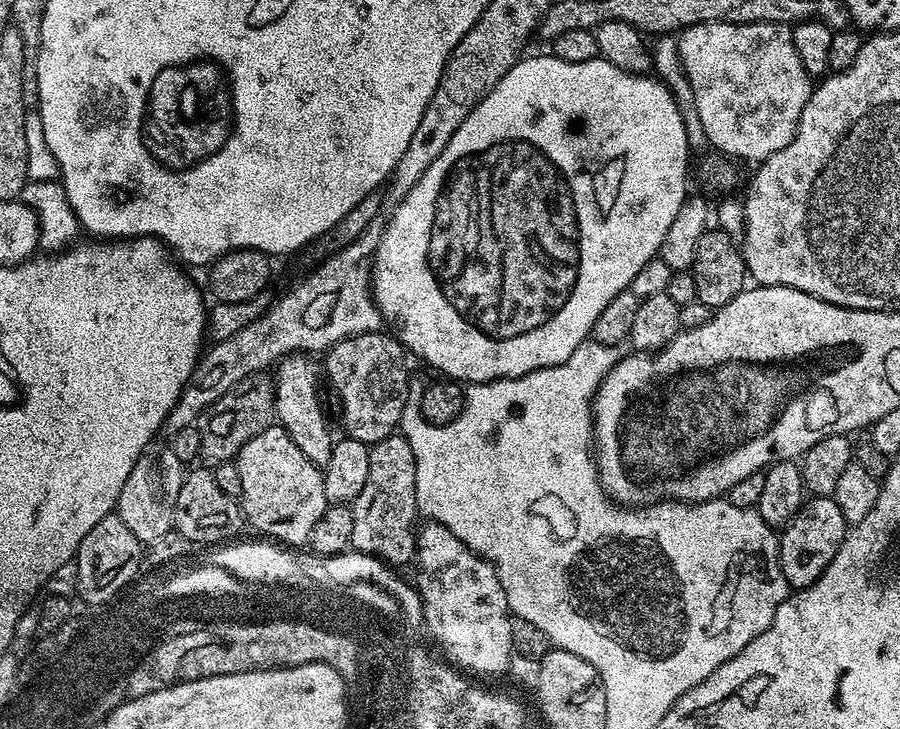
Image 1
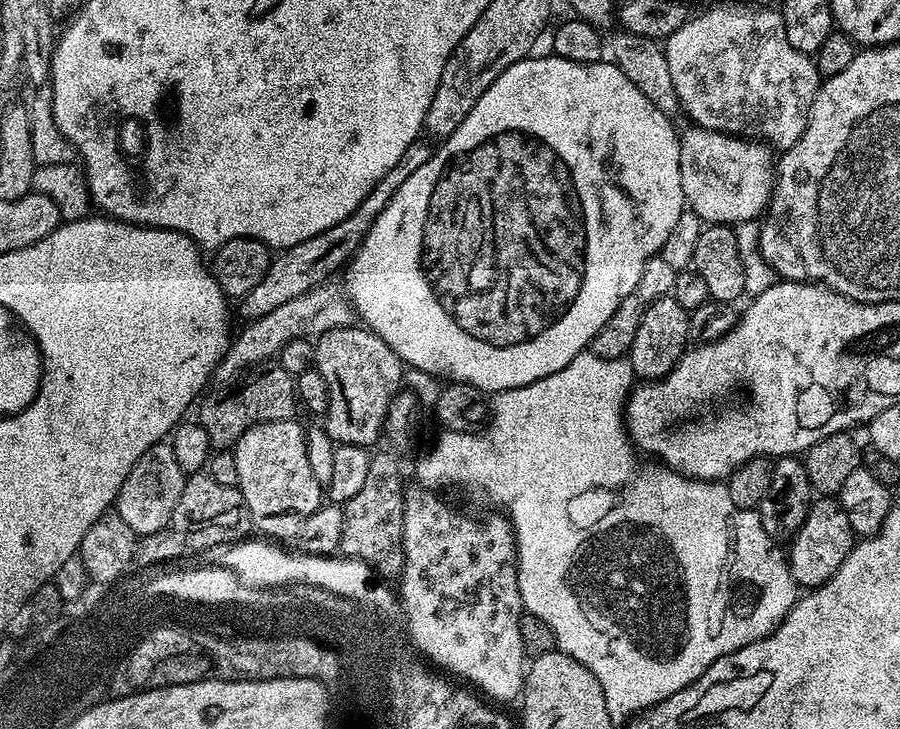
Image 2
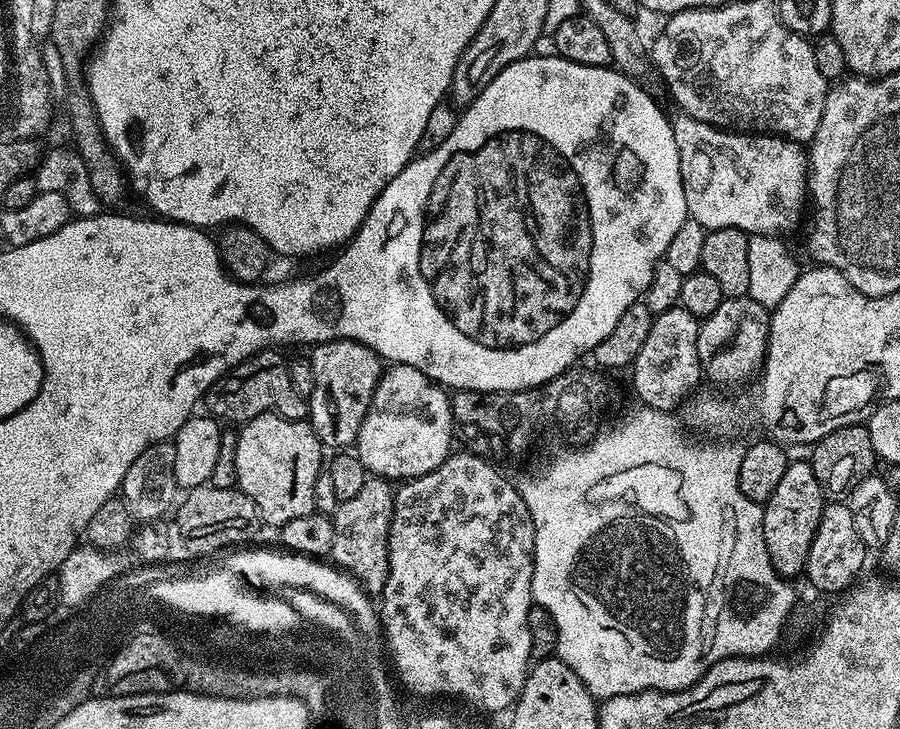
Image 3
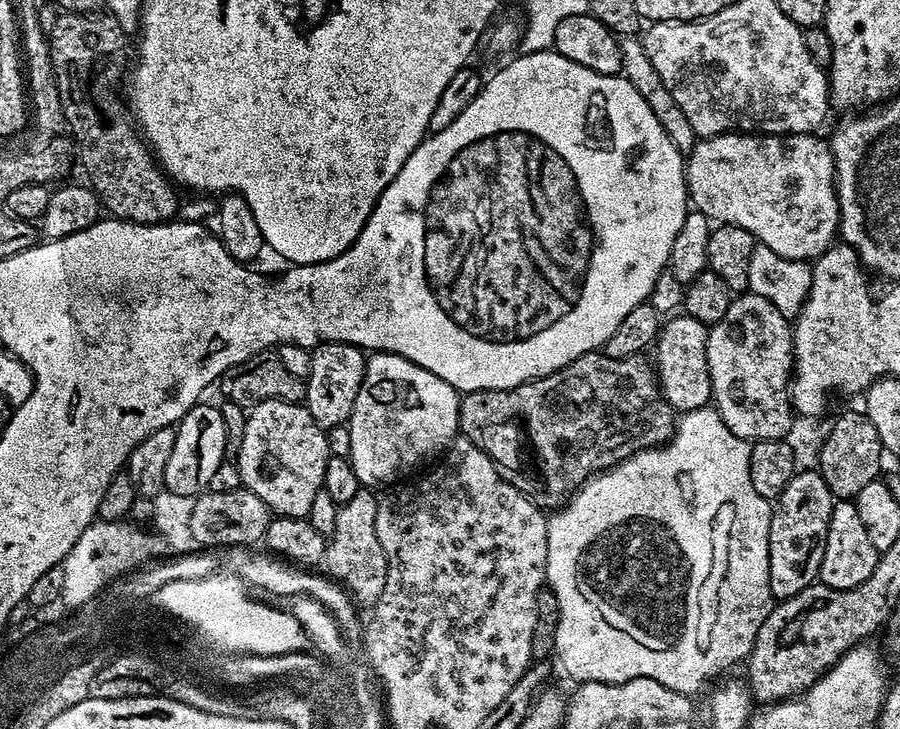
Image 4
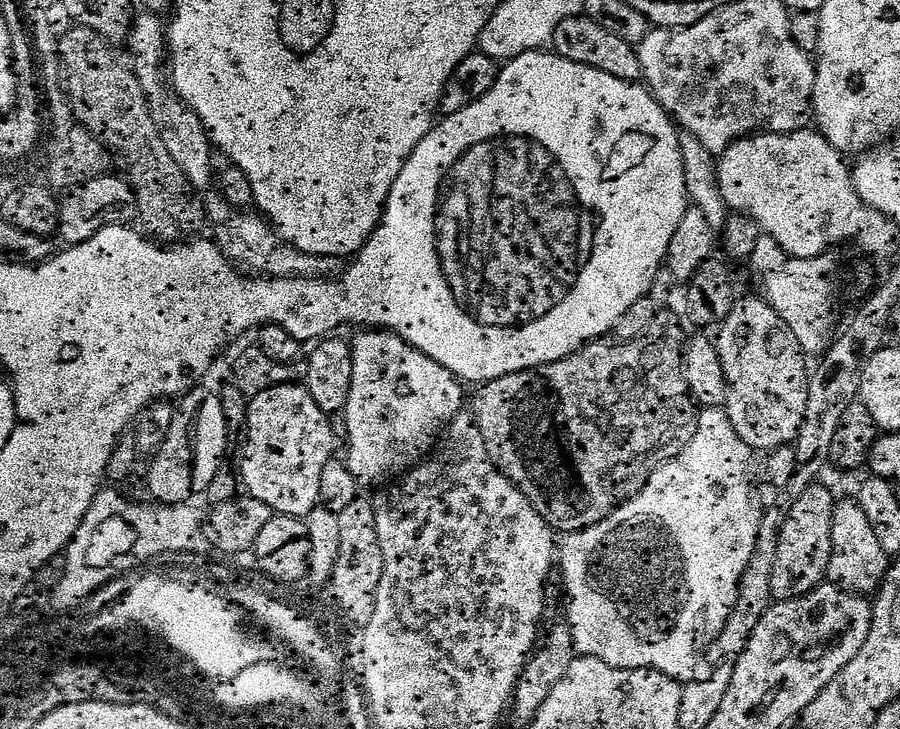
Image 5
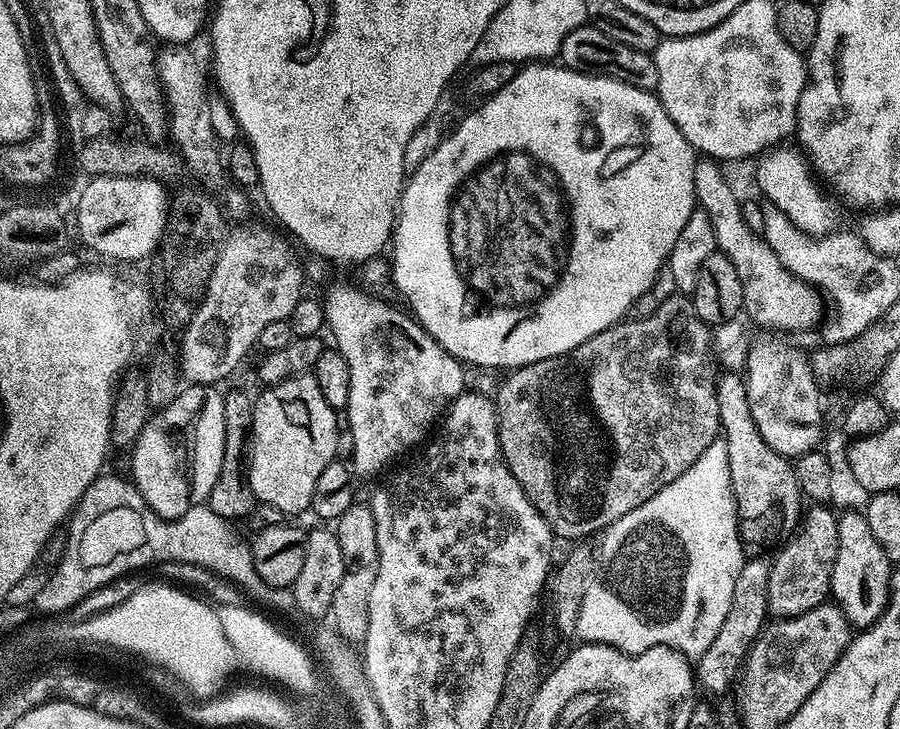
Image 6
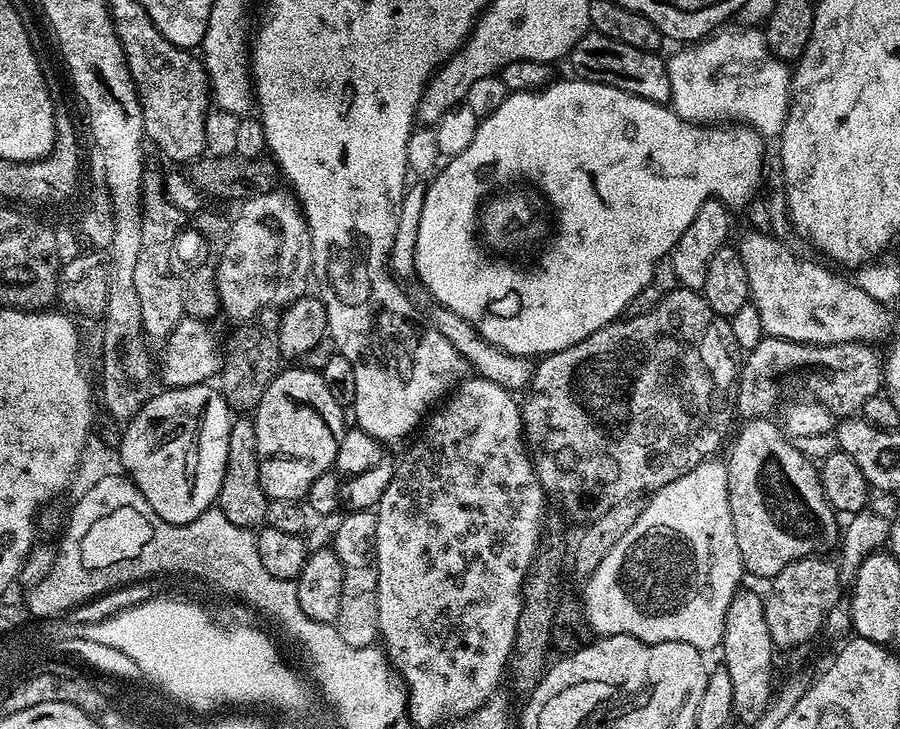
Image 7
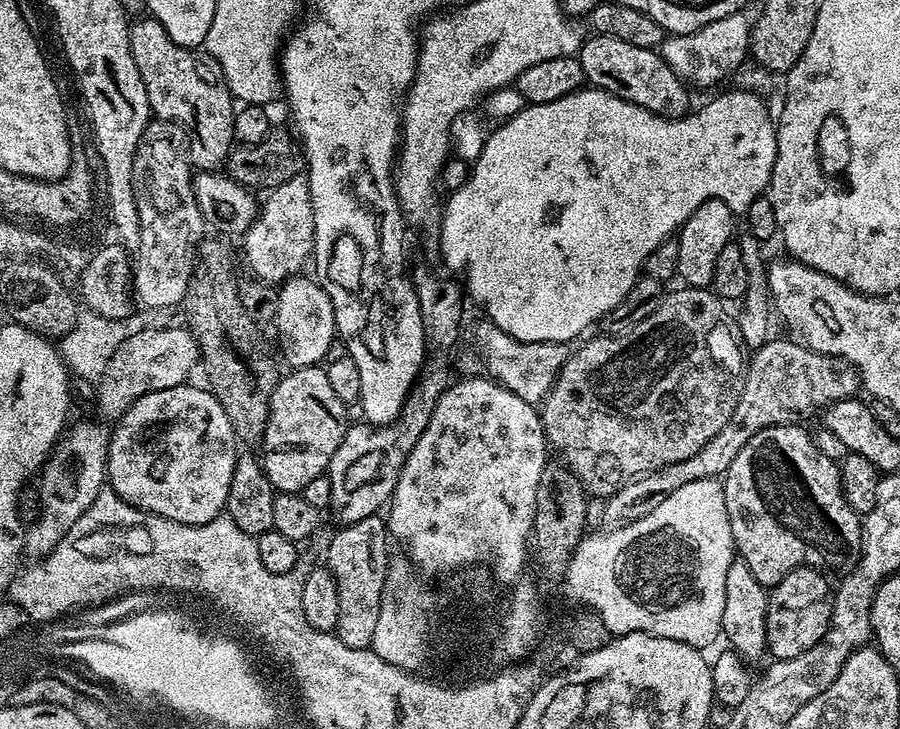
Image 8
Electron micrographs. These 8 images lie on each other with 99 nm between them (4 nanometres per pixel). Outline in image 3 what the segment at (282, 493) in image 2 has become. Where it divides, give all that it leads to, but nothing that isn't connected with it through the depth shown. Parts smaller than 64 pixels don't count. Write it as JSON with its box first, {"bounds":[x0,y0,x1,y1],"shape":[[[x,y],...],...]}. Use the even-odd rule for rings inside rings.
{"bounds":[236,411,322,530],"shape":[[[276,411],[262,413],[261,416],[254,417],[253,420],[245,423],[239,429],[236,438],[236,465],[238,466],[238,478],[236,483],[241,492],[245,492],[248,497],[256,504],[257,510],[260,511],[261,521],[265,525],[273,524],[273,529],[279,530],[283,524],[290,522],[290,518],[302,518],[302,514],[310,514],[316,506],[316,495],[314,494],[314,486],[316,479],[322,471],[322,460],[320,464],[320,452],[322,453],[322,445],[316,437],[316,432],[313,430],[311,423],[305,420],[291,420],[290,418],[282,417]]]}

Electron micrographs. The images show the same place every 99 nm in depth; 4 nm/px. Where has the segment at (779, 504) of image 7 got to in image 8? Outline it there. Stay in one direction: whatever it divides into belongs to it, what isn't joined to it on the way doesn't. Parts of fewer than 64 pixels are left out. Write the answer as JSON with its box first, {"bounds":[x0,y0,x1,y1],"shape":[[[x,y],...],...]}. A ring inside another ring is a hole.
{"bounds":[722,424,861,586],"shape":[[[779,424],[762,430],[738,450],[738,458],[722,477],[724,505],[730,518],[732,543],[739,559],[750,566],[758,582],[771,586],[782,582],[792,569],[807,566],[829,573],[848,574],[860,561],[861,517],[849,506],[840,480],[841,465],[818,450],[815,439],[801,426]]]}

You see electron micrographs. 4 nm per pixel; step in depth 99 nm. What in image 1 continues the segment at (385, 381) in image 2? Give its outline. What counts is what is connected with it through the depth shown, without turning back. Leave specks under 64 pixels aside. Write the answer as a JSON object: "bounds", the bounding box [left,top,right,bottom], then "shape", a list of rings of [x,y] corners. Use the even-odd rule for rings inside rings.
{"bounds":[322,331,408,446],"shape":[[[383,331],[378,332],[367,332],[366,334],[362,334],[361,336],[351,336],[350,338],[346,338],[342,342],[338,342],[334,347],[327,349],[326,355],[322,360],[322,368],[328,371],[328,376],[330,379],[331,387],[335,388],[337,394],[340,395],[340,401],[342,402],[342,428],[345,428],[347,439],[349,440],[357,440],[358,442],[362,442],[363,444],[367,444],[369,446],[378,443],[382,438],[386,438],[387,436],[393,435],[397,431],[400,419],[406,415],[406,408],[404,408],[404,403],[408,400],[408,372],[404,369],[404,360],[400,357],[400,352],[402,353],[401,345],[398,343],[395,335],[387,334],[388,336],[384,336],[385,333]]]}

